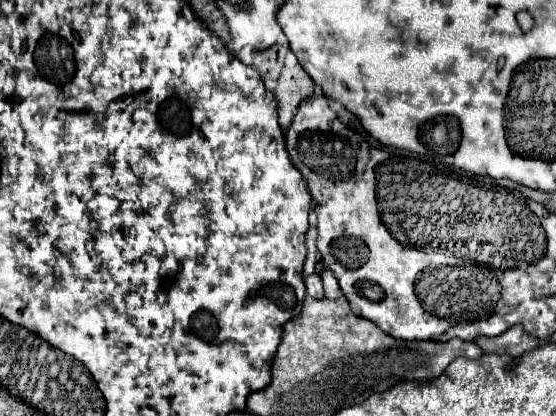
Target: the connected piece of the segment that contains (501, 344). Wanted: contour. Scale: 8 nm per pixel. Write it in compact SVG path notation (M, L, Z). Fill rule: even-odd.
M520 325L510 327L508 331L504 331L498 337L476 337L474 343L484 351L484 353L496 353L496 355L510 355L510 357L518 357L520 353L534 349L540 345L540 341L536 337L530 337L528 333L524 333L524 329Z

